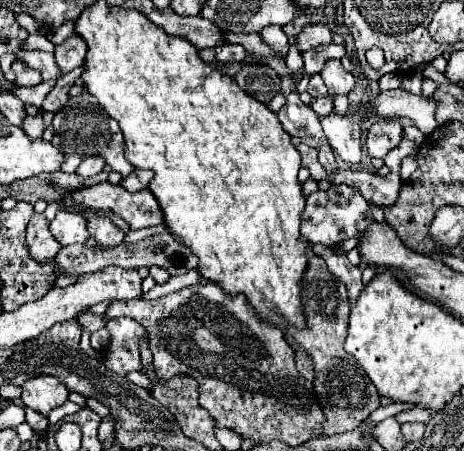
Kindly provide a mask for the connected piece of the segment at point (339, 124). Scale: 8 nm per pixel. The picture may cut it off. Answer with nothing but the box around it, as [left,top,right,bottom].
[320,108,366,164]

